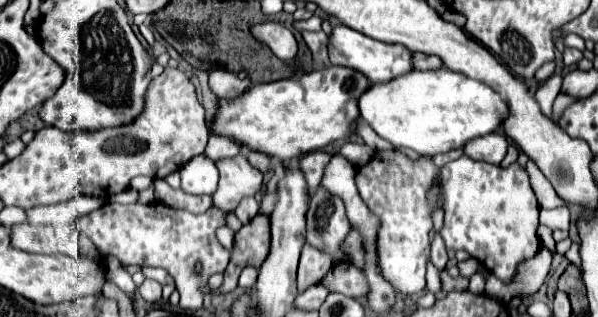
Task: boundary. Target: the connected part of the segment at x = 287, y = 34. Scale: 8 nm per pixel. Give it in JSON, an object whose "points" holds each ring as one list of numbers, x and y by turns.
{"points":[[267,21,251,27,251,35,255,39,269,39,269,49,283,61,293,61,297,55,297,41,293,33,281,23]]}

